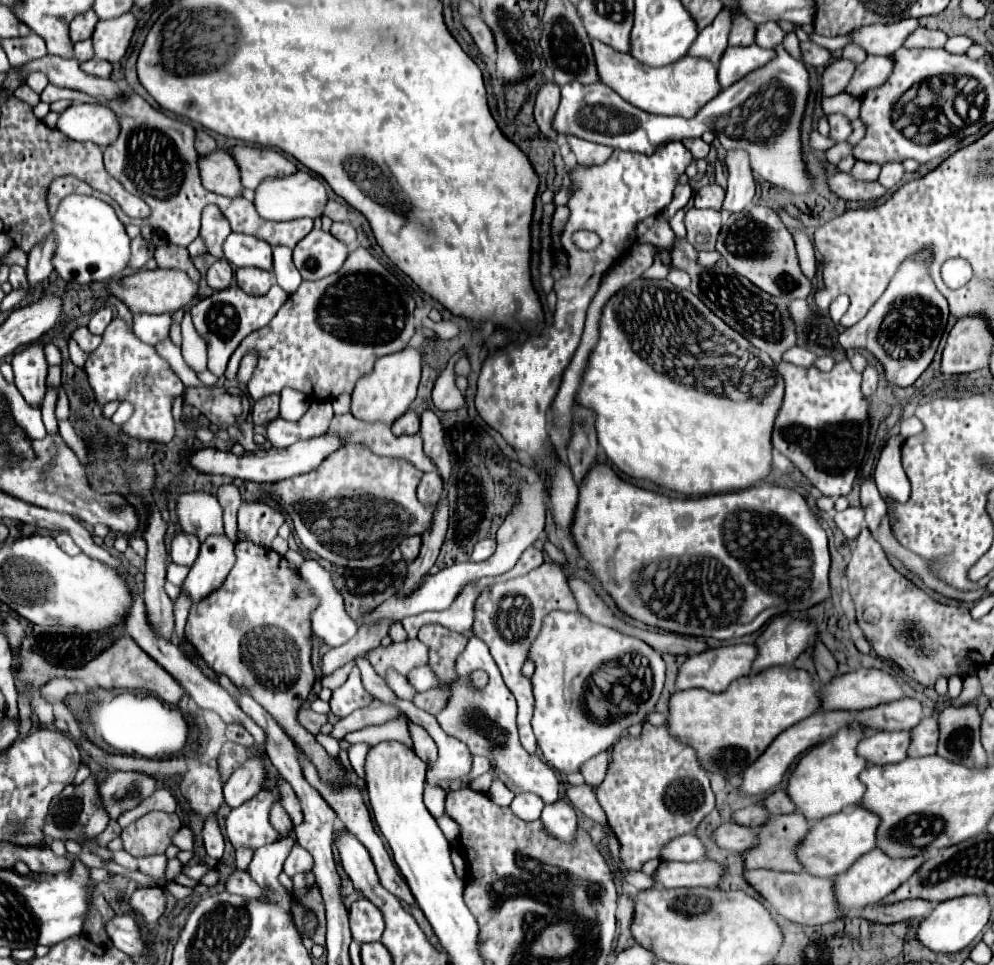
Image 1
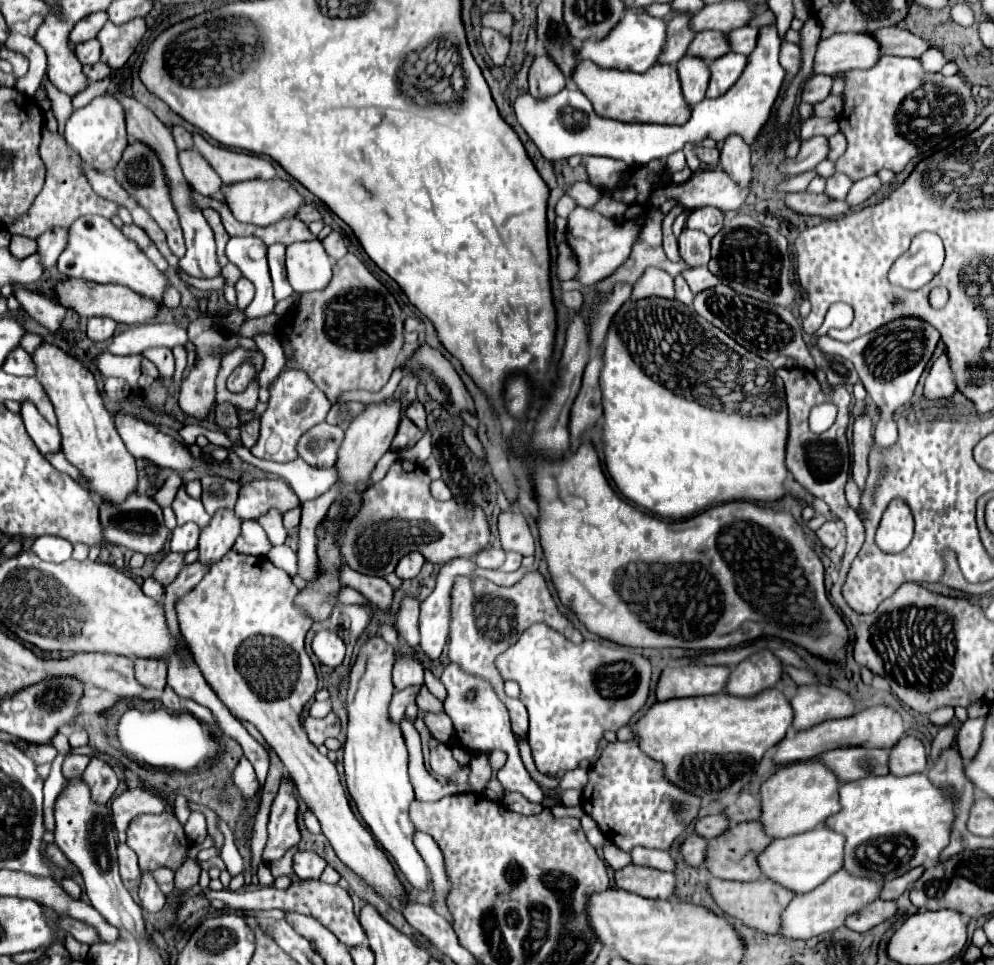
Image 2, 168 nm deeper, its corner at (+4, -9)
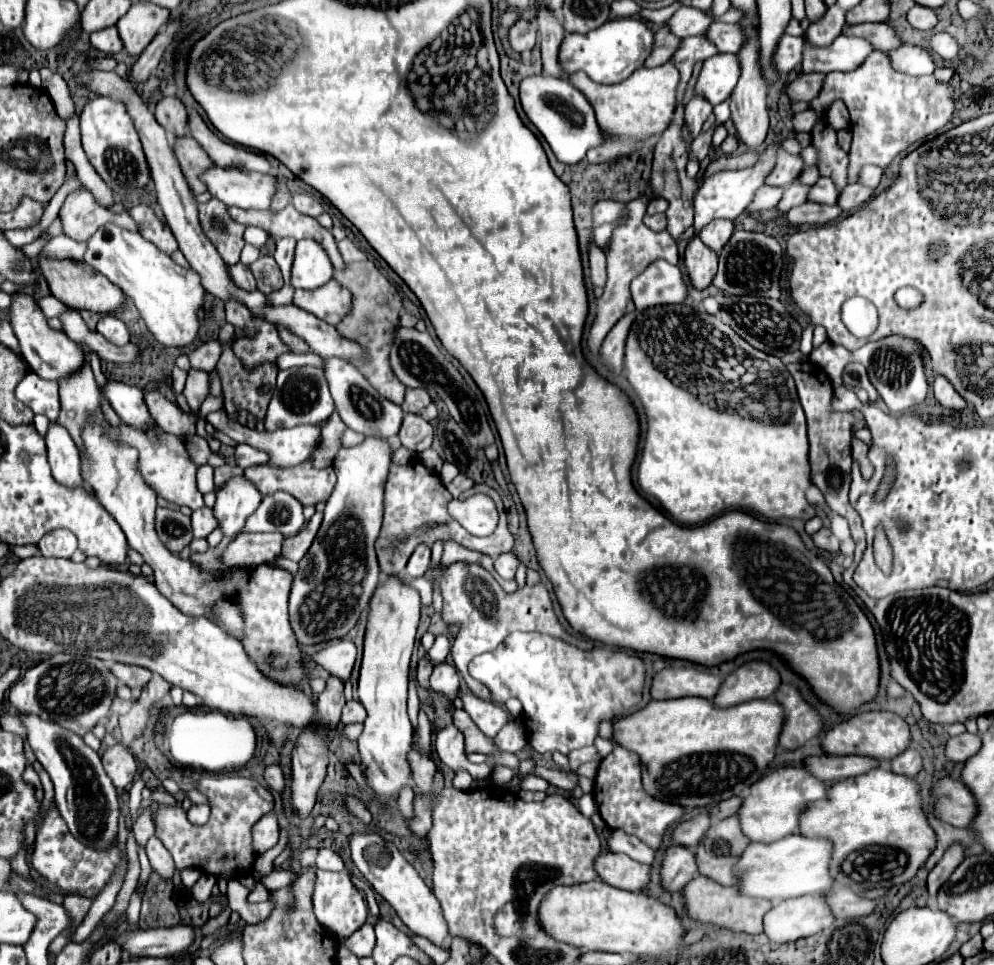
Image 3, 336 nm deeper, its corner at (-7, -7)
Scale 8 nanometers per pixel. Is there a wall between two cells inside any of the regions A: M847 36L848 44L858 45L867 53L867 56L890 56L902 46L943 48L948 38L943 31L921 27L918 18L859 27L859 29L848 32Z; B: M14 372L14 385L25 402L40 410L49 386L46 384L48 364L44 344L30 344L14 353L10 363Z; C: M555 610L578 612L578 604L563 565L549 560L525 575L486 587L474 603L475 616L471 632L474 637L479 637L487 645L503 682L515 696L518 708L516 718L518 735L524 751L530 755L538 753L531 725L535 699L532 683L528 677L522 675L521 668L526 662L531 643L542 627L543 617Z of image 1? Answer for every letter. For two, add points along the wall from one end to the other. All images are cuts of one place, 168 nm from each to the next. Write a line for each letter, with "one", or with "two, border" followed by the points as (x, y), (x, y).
A: two, border (920, 26), (917, 26), (906, 37), (902, 43), (903, 45)
B: one
C: one

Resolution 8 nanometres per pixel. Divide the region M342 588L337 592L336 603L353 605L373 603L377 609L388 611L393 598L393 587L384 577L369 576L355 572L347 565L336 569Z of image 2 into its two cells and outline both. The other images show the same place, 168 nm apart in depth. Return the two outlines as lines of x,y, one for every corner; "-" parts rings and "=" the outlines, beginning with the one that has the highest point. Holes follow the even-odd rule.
344,564
336,569
336,573
342,587
354,588
368,603
377,605
377,609
390,609
394,589
384,577
361,574
=
342,587
336,594
337,604
353,605
353,604
365,604
366,599
360,592
354,590
354,588

